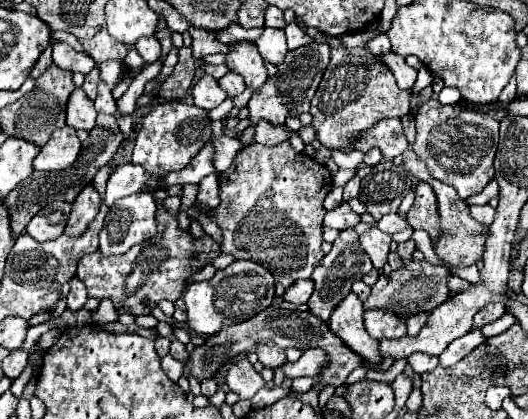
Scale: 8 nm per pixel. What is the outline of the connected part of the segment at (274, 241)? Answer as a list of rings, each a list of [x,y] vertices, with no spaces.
[[[288,141],[278,143],[274,147],[252,143],[252,145],[246,145],[238,153],[236,161],[230,165],[230,169],[226,173],[218,173],[218,187],[220,187],[220,205],[214,207],[214,209],[210,209],[206,215],[208,215],[208,219],[212,219],[222,229],[222,243],[220,243],[222,255],[232,255],[234,259],[252,259],[252,261],[260,263],[262,267],[268,267],[274,273],[274,277],[290,277],[294,281],[296,279],[310,279],[310,273],[314,271],[314,267],[318,265],[318,261],[324,257],[320,245],[322,245],[322,219],[326,215],[326,209],[324,209],[322,203],[324,203],[326,193],[332,189],[332,175],[326,169],[326,165],[320,165],[314,159],[300,155],[298,151],[294,151],[294,147]]]

